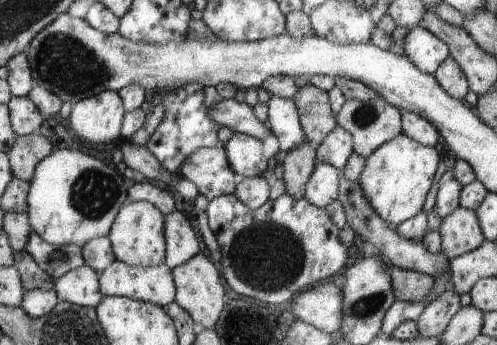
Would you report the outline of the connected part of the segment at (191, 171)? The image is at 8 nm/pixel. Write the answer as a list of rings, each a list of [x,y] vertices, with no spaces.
[[[200,147],[198,150],[195,150],[195,152],[183,162],[183,166],[179,170],[179,175],[182,176],[186,182],[196,185],[199,194],[206,196],[209,201],[220,195],[231,195],[237,187],[236,173],[232,170],[228,162],[224,147]]]

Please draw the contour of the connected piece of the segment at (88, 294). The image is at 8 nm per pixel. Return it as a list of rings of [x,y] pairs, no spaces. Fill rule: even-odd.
[[[84,264],[54,280],[53,289],[60,301],[93,309],[104,298],[99,287],[99,277],[97,271]]]

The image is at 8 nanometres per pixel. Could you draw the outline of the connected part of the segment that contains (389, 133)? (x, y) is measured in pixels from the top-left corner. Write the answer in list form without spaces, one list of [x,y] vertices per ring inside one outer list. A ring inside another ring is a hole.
[[[377,96],[368,102],[346,99],[341,110],[335,117],[337,125],[352,135],[353,151],[366,158],[370,157],[379,146],[402,134],[402,116],[403,113],[399,108],[392,106],[391,103]]]

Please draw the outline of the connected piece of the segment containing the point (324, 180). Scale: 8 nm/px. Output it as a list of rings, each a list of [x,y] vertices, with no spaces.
[[[317,163],[305,186],[305,198],[309,203],[326,208],[339,197],[342,171],[335,166]]]

